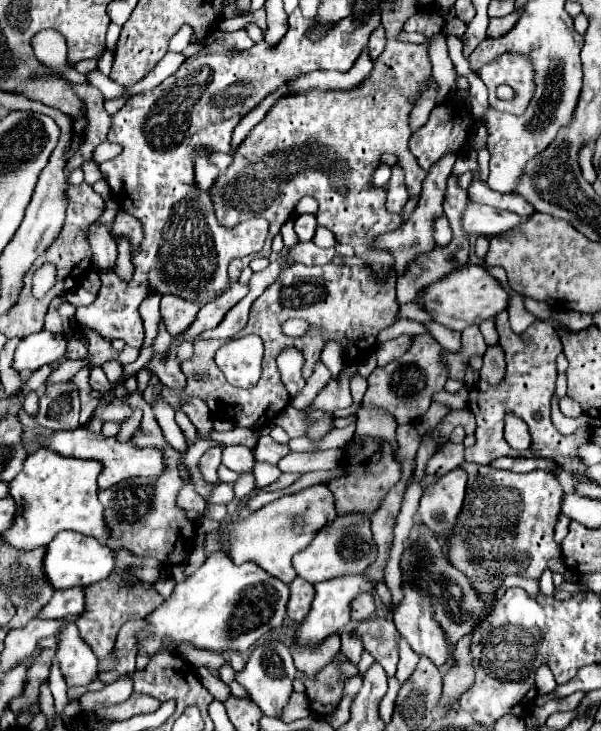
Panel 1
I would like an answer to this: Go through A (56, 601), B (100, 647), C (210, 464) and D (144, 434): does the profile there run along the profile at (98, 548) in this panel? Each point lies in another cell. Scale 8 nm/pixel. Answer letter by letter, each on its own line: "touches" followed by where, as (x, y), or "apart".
A: touches (70, 587)
B: touches (101, 580)
C: apart
D: touches (108, 547)

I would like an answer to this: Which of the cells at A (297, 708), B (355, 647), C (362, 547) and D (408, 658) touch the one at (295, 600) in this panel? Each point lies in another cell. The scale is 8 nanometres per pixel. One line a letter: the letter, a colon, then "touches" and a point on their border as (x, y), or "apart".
A: apart
B: apart
C: touches (305, 581)
D: apart

